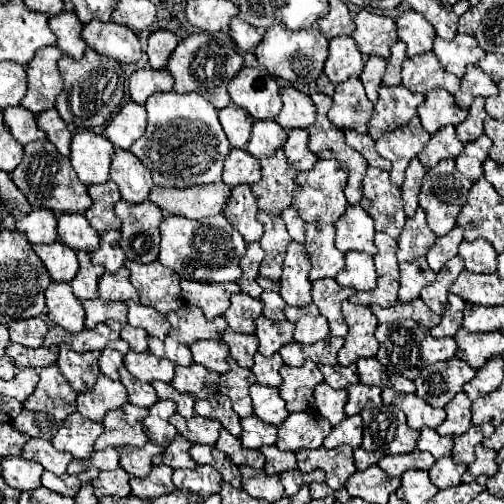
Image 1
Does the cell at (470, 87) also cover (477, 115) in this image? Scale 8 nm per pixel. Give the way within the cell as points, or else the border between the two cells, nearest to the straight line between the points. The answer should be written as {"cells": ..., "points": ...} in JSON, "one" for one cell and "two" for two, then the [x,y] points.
{"cells":"two","points":[[468,110],[471,107],[471,104],[473,103],[473,100],[475,98],[482,96],[486,99]]}

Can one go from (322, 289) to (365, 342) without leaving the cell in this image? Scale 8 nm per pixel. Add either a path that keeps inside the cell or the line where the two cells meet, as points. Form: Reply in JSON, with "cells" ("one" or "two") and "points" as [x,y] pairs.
{"cells":"two","points":[[344,339],[348,332],[348,324],[345,322],[342,313],[342,303],[345,300],[349,299]]}

